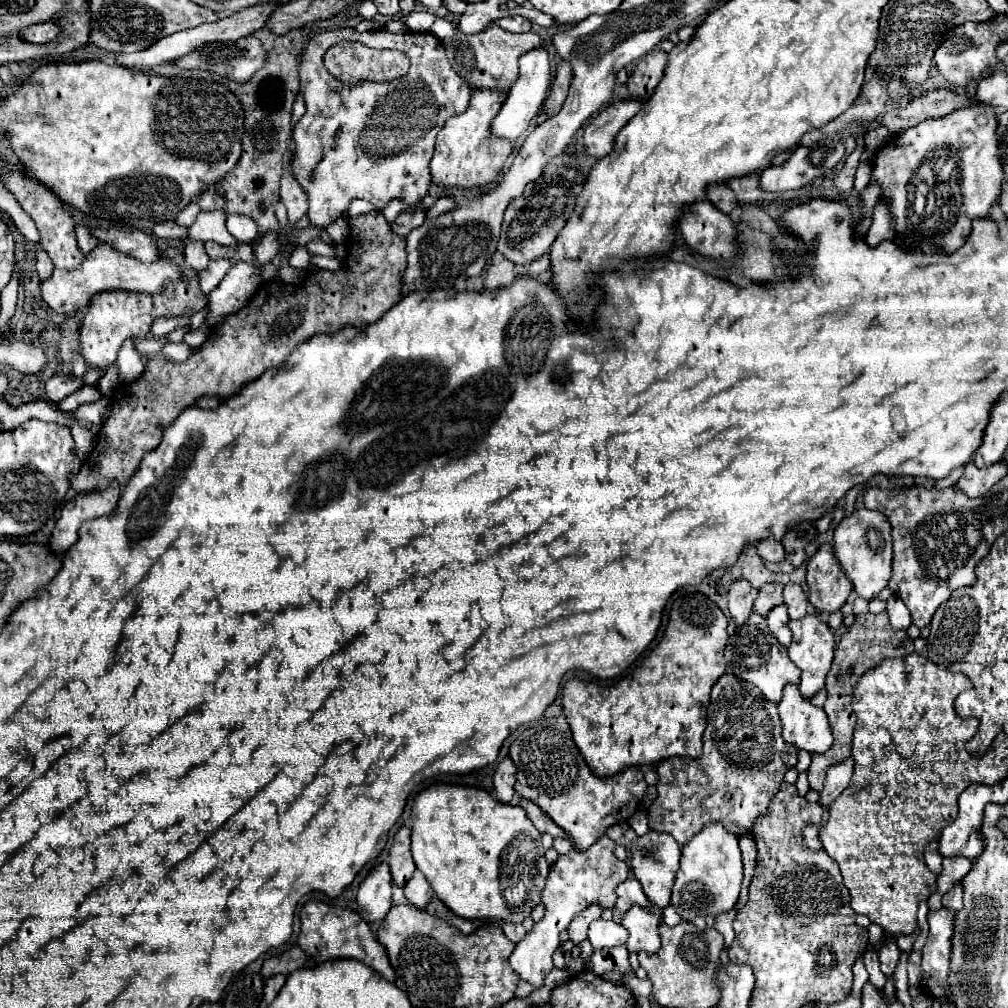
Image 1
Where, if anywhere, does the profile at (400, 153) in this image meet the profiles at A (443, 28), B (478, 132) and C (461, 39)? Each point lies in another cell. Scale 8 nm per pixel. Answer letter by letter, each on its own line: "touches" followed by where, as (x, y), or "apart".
A: touches (433, 34)
B: touches (440, 130)
C: touches (452, 66)

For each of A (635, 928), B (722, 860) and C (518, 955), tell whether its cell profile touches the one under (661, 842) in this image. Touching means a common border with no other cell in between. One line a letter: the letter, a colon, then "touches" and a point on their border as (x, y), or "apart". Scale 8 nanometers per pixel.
A: touches (657, 906)
B: touches (675, 875)
C: touches (628, 867)

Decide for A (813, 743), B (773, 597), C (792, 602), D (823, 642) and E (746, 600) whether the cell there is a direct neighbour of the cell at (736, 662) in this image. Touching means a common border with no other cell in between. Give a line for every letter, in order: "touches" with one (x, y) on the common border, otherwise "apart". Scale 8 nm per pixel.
A: touches (784, 688)
B: touches (759, 613)
C: apart
D: touches (794, 664)
E: touches (746, 620)

